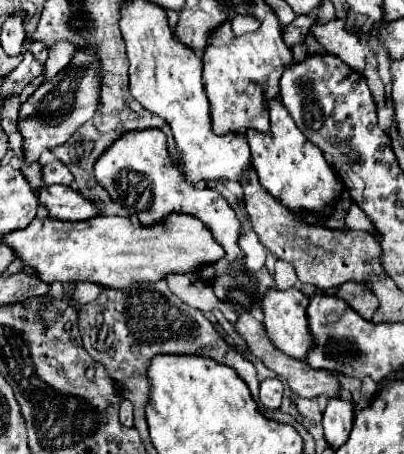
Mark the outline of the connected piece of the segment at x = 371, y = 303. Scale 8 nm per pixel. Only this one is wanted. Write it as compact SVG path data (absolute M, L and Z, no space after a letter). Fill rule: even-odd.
M346 282L338 288L336 292L338 298L344 298L344 302L348 302L356 312L360 312L360 316L364 316L366 320L372 320L372 314L378 308L378 300L374 298L374 294L370 290L366 290L364 286L356 284L356 282Z

